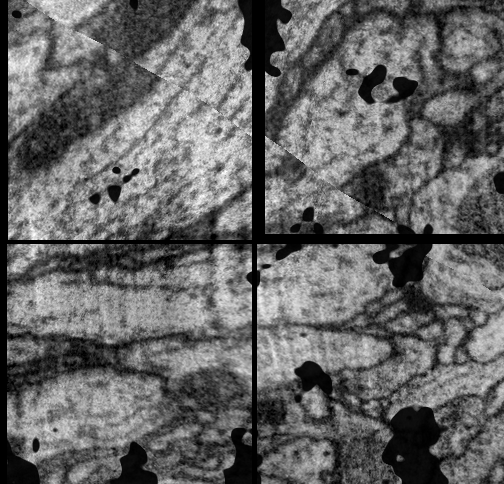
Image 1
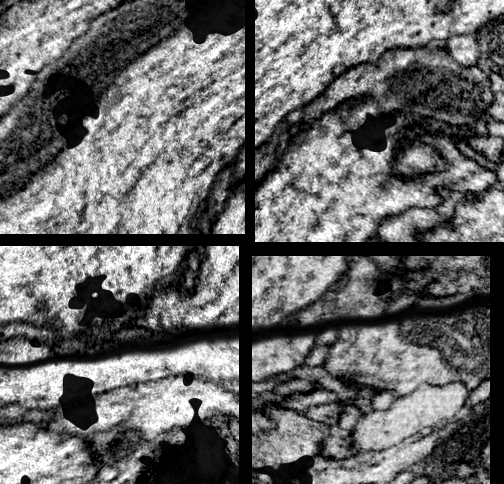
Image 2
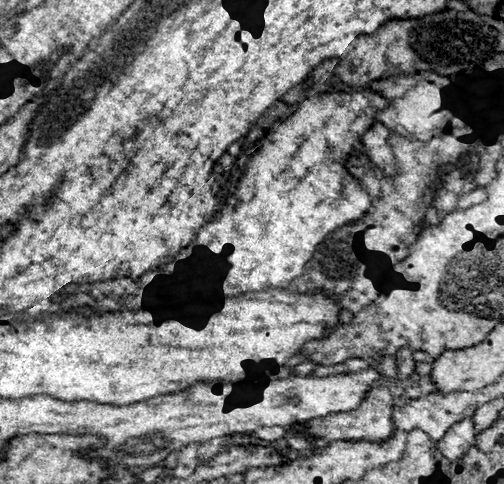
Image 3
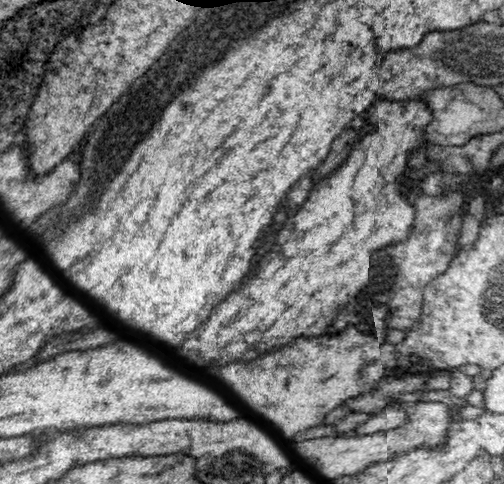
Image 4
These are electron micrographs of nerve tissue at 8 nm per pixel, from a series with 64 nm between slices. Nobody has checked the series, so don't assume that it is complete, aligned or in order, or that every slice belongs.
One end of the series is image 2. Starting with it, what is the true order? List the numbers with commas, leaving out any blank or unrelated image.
2, 1, 4, 3

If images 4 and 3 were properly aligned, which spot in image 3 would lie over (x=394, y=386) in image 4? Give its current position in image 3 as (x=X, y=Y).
(x=348, y=367)

